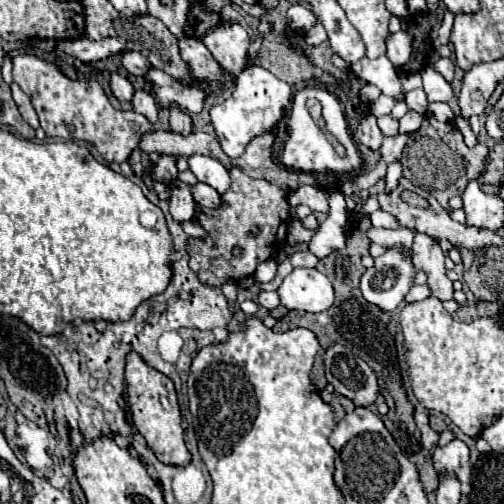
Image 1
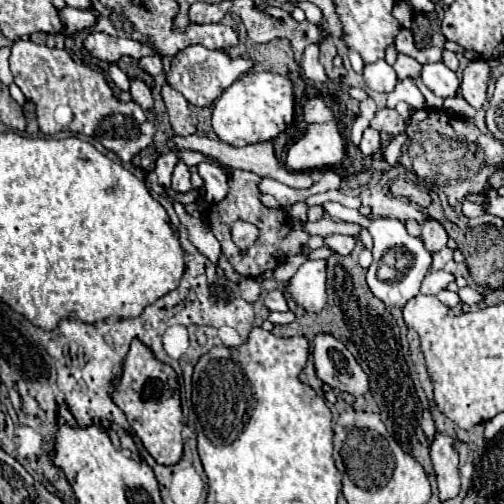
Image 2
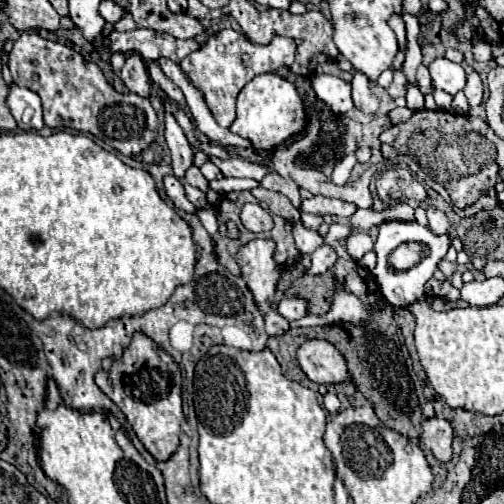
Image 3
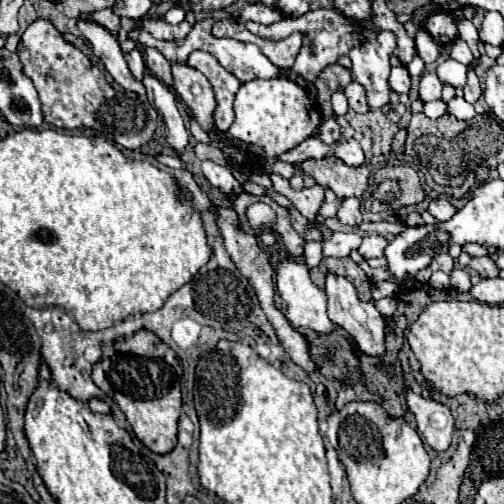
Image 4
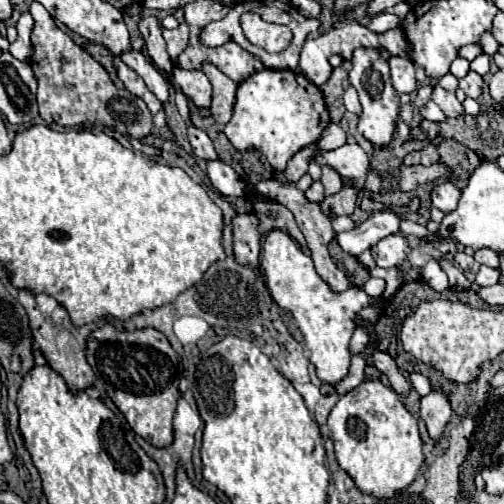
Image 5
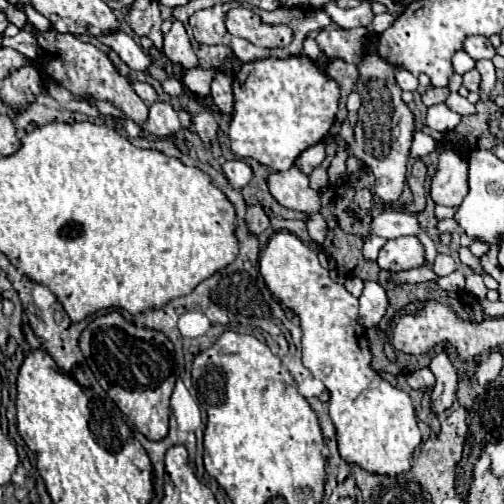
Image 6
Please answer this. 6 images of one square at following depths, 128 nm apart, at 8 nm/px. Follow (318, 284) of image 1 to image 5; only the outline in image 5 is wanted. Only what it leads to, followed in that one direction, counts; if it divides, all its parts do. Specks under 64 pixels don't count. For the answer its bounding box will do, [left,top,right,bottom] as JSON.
[336,210,400,256]

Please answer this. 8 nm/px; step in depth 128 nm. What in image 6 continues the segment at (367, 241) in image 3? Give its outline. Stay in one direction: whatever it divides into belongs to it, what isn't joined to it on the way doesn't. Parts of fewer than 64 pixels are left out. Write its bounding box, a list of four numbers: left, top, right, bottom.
[378,236,426,270]

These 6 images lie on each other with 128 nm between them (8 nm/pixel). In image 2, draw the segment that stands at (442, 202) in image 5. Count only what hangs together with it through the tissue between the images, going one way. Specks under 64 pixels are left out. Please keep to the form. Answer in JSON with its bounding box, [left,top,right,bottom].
[420,220,448,254]

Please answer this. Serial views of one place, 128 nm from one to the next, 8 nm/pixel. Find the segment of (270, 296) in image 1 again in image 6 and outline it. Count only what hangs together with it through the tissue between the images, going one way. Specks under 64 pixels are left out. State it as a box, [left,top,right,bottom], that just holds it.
[260,232,420,476]

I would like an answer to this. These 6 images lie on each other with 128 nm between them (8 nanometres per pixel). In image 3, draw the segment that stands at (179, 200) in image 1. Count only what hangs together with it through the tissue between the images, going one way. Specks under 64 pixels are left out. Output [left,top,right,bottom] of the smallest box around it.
[166,106,192,180]

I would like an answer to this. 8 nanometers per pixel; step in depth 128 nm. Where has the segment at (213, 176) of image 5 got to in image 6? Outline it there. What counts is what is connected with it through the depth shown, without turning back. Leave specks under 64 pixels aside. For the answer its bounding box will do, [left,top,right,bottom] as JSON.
[222,160,252,190]

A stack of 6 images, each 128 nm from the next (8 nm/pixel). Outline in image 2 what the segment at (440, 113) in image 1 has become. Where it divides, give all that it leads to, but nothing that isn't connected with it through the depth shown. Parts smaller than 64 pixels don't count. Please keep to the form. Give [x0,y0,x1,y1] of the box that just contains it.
[416,78,442,110]

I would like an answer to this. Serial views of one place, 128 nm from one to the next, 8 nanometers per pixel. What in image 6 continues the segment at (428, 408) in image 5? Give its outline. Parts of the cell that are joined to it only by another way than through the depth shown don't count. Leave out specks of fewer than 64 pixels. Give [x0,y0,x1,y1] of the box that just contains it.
[429,350,458,416]

